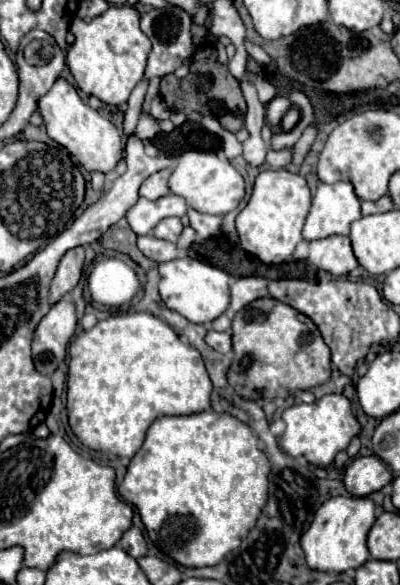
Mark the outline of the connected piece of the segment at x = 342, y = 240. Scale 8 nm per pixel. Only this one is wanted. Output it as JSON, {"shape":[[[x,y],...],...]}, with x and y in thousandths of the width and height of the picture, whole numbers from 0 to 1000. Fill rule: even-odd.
{"shape":[[[818,403],[773,414],[773,448],[838,472],[873,468],[893,458],[893,441],[878,427],[873,403]]]}

